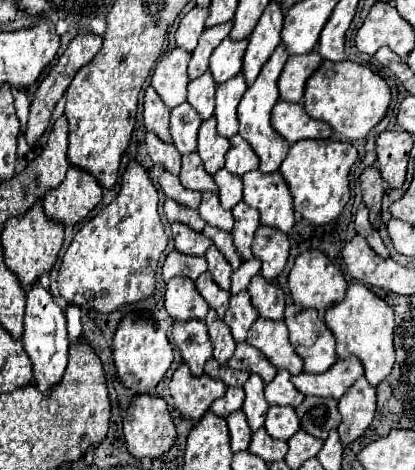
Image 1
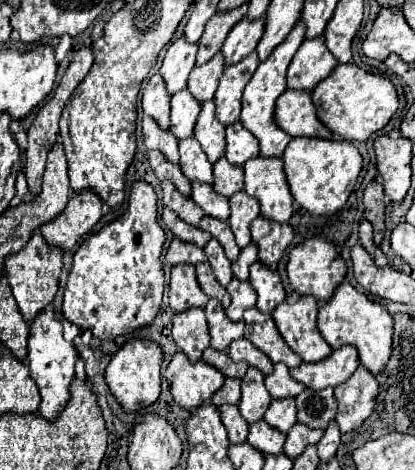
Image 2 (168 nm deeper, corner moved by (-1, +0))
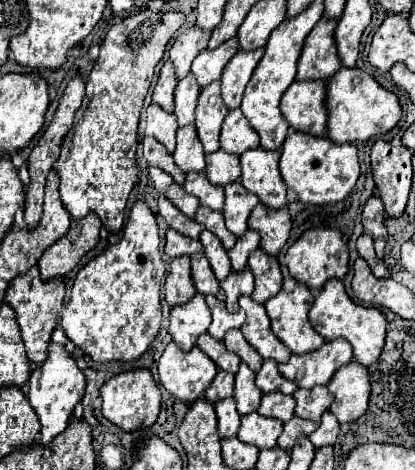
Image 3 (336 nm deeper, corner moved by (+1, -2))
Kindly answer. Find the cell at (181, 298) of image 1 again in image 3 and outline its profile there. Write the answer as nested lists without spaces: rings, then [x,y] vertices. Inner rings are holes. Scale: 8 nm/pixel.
[[[177,257],[171,259],[171,269],[165,281],[165,299],[171,307],[187,303],[193,295],[197,293],[197,289],[193,287],[193,279],[191,279],[191,267],[189,267],[189,257]]]

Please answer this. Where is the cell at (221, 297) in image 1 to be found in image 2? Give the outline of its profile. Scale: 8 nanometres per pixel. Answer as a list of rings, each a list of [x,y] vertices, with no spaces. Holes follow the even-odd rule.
[[[199,263],[199,265],[197,265],[197,281],[199,281],[203,293],[209,295],[209,297],[213,297],[213,299],[219,299],[219,301],[221,301],[221,299],[227,295],[225,287],[221,287],[219,281],[215,279],[215,275],[213,275],[209,263]]]

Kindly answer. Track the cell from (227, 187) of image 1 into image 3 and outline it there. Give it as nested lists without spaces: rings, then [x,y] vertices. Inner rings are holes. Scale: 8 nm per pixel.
[[[215,151],[215,153],[207,153],[205,155],[207,167],[205,167],[205,175],[213,185],[227,185],[233,181],[239,181],[241,177],[241,165],[239,165],[239,157],[237,155],[229,155],[227,151]]]

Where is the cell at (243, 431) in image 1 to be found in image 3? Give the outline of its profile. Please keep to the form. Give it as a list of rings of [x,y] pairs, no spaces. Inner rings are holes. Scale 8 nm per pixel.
[[[221,399],[215,403],[215,413],[219,419],[219,437],[235,437],[241,415],[235,409],[235,399]]]

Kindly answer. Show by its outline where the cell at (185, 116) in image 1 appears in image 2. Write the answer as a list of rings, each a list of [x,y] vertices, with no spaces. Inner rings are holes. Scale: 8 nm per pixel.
[[[187,89],[171,97],[171,133],[181,141],[193,137],[193,127],[199,117],[201,105],[191,97]]]

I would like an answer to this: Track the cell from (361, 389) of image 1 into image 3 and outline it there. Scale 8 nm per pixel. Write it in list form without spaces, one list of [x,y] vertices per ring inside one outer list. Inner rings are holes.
[[[351,361],[337,369],[327,387],[335,395],[329,411],[339,419],[339,423],[355,421],[367,411],[371,383],[369,373],[365,367],[361,367],[361,363]]]

